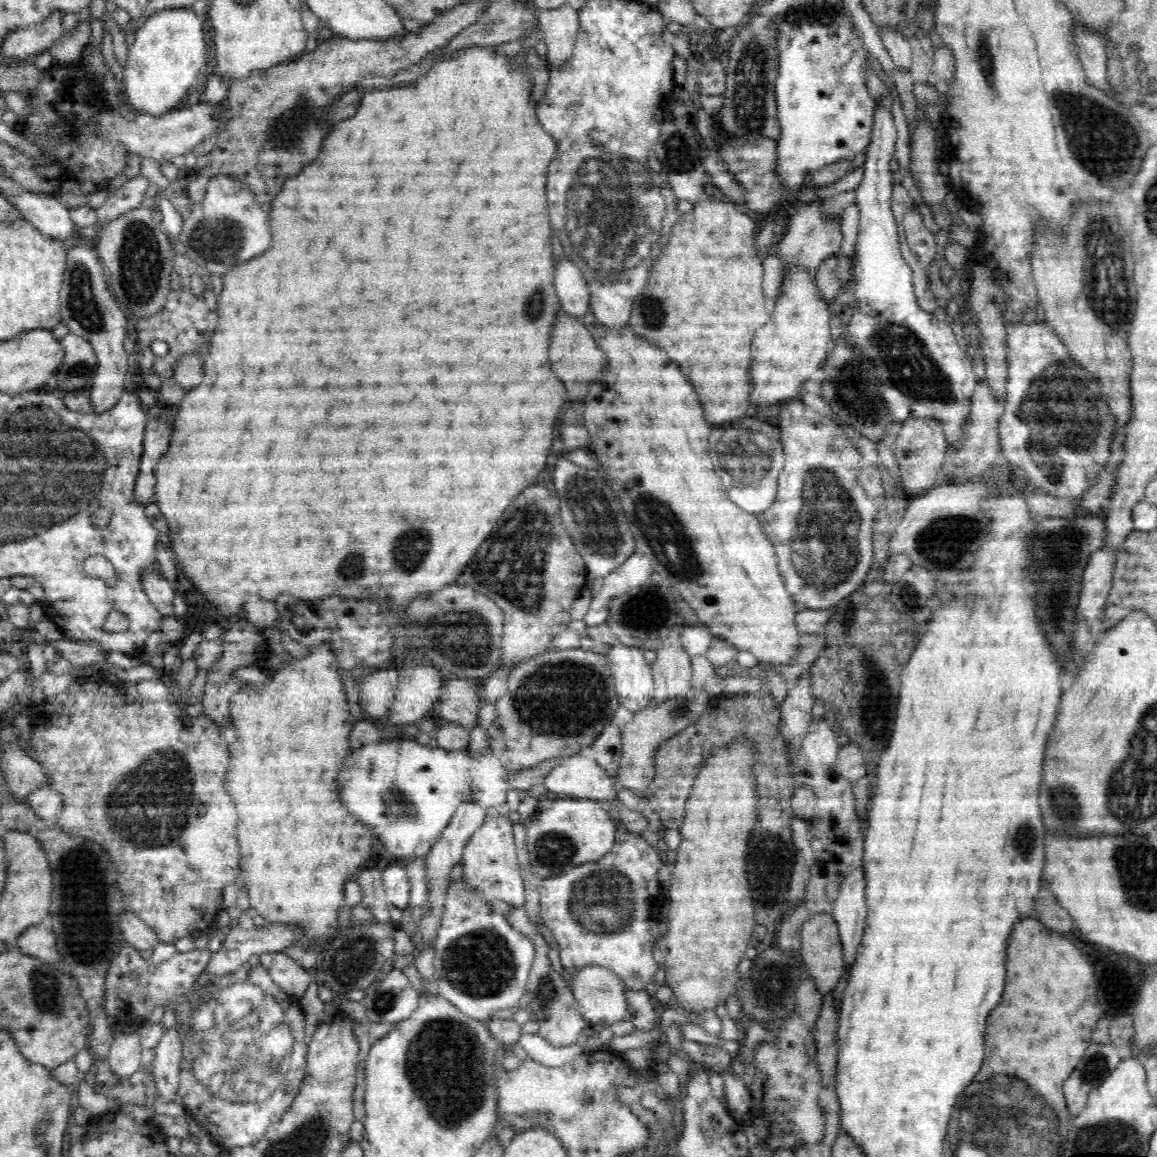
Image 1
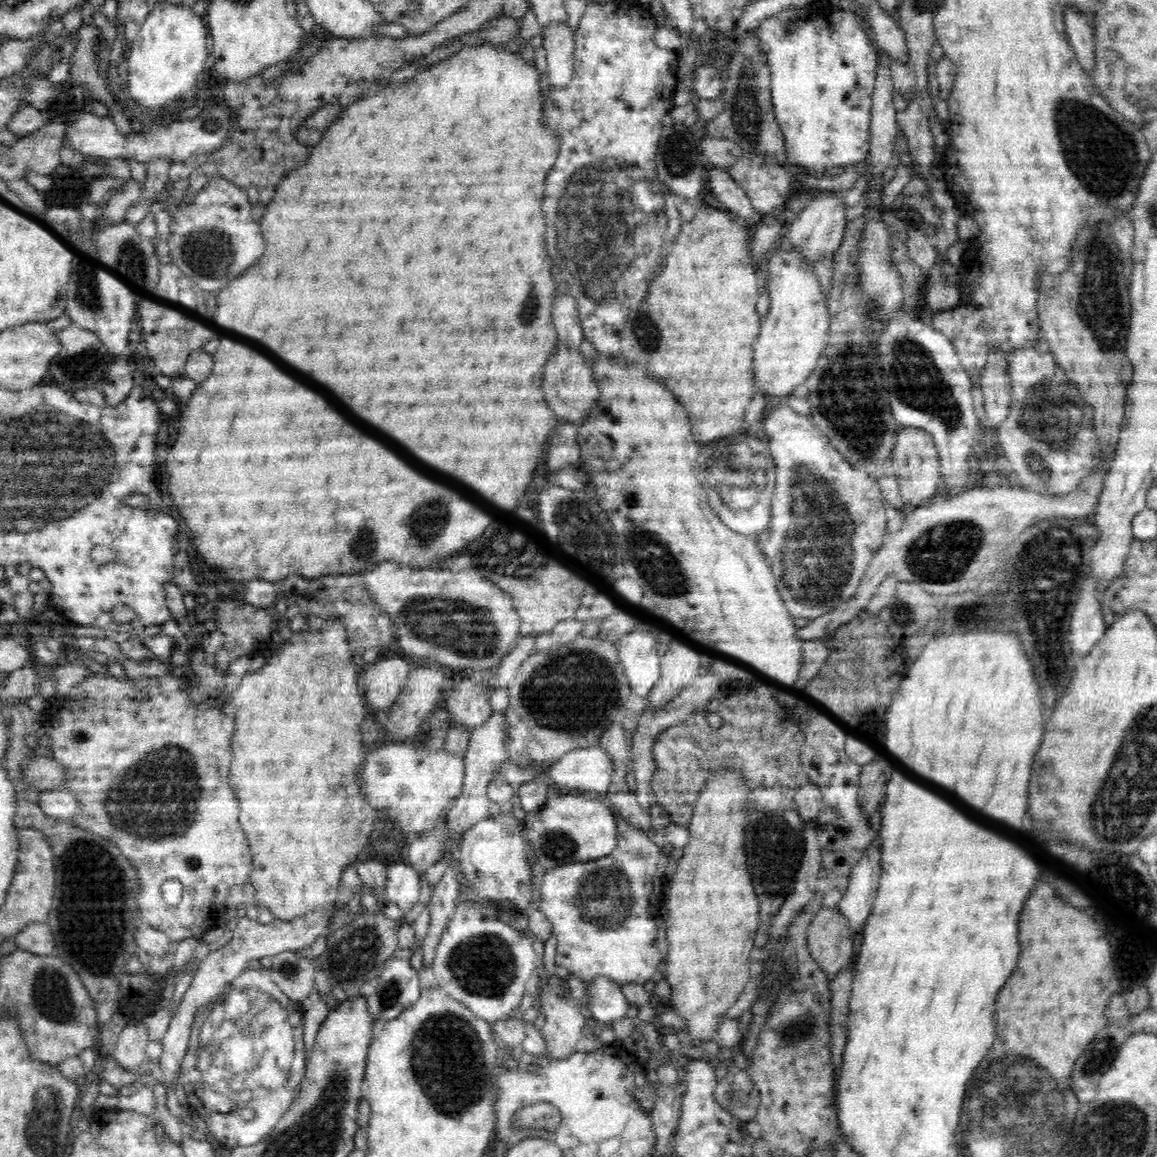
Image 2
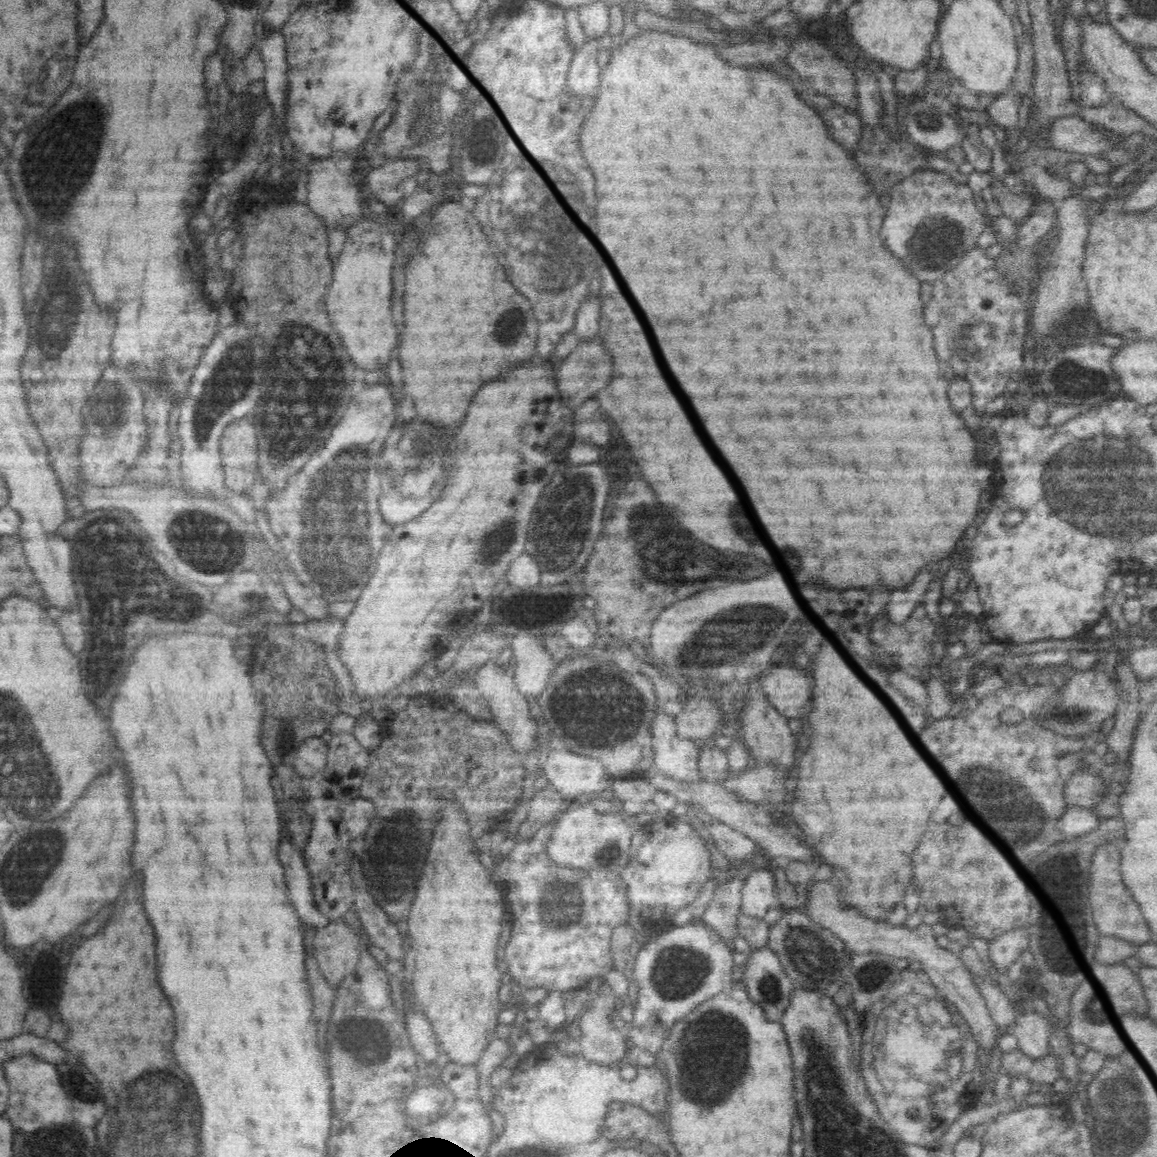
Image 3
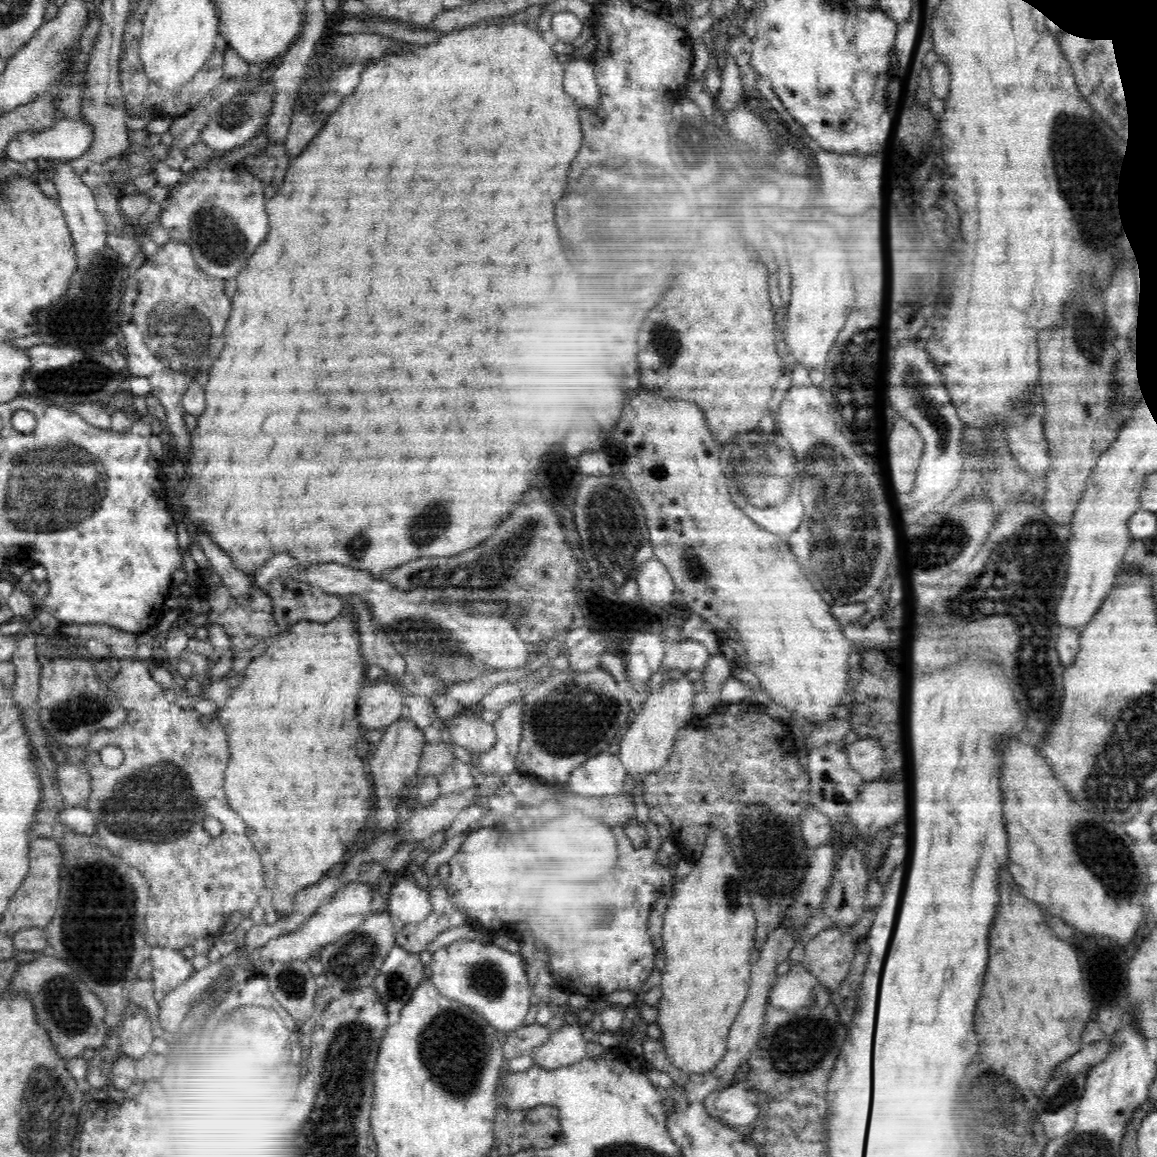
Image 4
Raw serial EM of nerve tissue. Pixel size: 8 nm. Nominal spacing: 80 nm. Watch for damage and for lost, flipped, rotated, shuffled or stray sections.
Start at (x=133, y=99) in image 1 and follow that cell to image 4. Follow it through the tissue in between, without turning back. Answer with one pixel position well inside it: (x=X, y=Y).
(x=178, y=35)

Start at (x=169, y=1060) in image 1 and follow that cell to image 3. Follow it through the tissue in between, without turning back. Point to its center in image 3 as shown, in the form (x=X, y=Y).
(x=861, y=936)

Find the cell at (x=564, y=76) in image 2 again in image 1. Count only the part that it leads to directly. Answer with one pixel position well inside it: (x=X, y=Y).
(x=559, y=27)

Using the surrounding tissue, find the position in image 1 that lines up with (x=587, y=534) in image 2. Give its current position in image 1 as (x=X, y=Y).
(x=600, y=513)

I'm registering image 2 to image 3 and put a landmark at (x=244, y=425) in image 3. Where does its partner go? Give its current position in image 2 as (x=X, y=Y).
(x=911, y=434)

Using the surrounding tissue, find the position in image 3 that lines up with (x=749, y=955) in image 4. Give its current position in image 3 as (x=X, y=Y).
(x=416, y=953)

